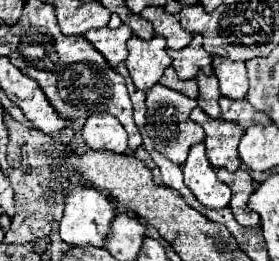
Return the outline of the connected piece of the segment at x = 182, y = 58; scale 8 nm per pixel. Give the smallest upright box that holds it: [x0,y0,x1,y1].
[170,35,212,79]

